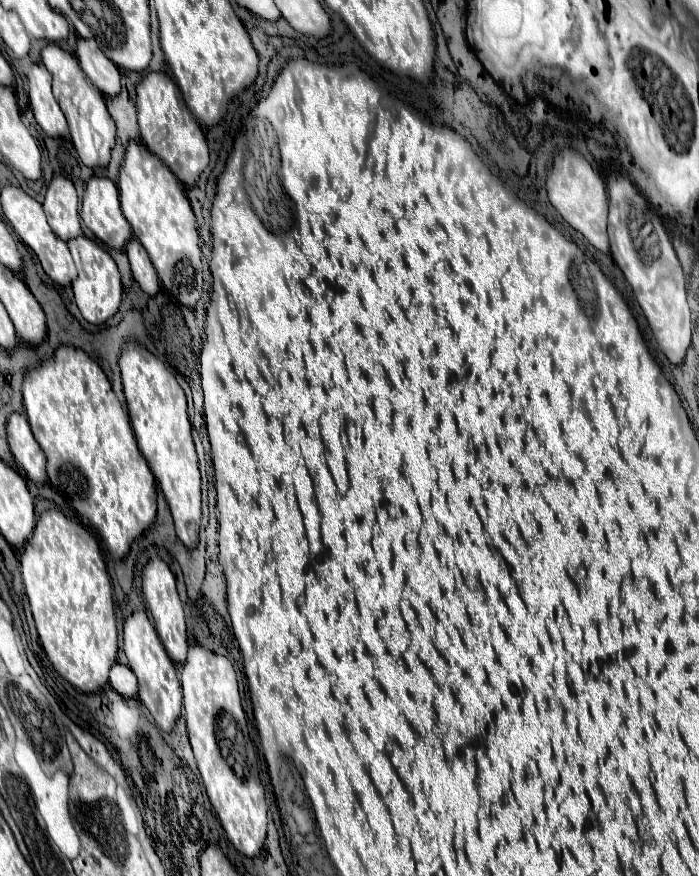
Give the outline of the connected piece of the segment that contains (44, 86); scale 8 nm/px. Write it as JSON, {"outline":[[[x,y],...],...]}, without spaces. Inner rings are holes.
{"outline":[[[32,63],[26,71],[28,77],[28,97],[30,107],[34,111],[36,123],[50,135],[50,137],[66,137],[68,123],[52,95],[52,75],[42,63]]]}

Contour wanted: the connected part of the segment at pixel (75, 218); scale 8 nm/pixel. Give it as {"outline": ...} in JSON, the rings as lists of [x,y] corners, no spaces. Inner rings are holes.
{"outline":[[[54,173],[48,185],[44,211],[46,211],[52,231],[60,239],[68,241],[72,237],[82,235],[80,215],[78,215],[78,193],[76,193],[74,183],[62,173]]]}

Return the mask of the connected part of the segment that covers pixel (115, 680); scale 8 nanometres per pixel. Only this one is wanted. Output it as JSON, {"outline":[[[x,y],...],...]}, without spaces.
{"outline":[[[114,663],[110,669],[110,685],[122,697],[136,697],[138,693],[138,679],[128,665]]]}

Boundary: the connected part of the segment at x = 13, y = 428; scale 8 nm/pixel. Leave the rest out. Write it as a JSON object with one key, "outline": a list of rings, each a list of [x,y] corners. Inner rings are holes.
{"outline":[[[12,413],[8,419],[8,443],[26,477],[34,483],[42,483],[46,479],[46,457],[40,445],[34,441],[30,425],[22,413]]]}

